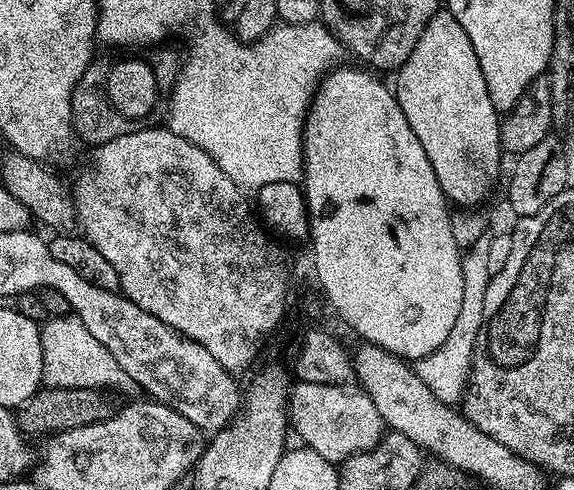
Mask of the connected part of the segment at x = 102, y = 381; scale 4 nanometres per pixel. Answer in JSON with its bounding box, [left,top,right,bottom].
[41,315,131,391]

